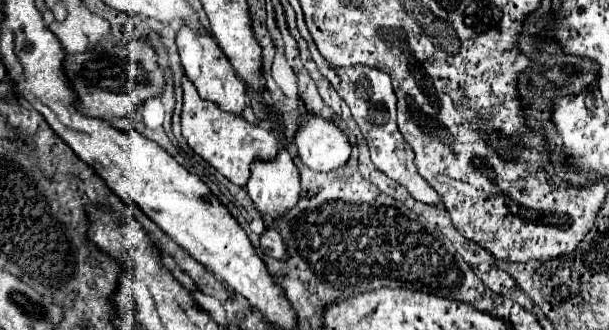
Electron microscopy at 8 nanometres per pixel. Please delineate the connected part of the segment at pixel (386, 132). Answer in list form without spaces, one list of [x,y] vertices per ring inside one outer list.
[[[303,19],[297,21],[297,27],[301,31],[301,35],[305,37],[307,45],[309,45],[309,51],[311,51],[311,57],[313,61],[317,63],[319,71],[331,81],[331,85],[335,87],[335,91],[339,93],[339,97],[349,105],[351,113],[353,113],[353,119],[357,121],[361,133],[365,135],[367,143],[369,143],[369,149],[371,149],[371,161],[373,165],[383,171],[387,177],[391,177],[393,181],[401,183],[413,199],[417,199],[419,203],[425,203],[425,205],[433,205],[433,207],[441,207],[441,197],[437,195],[437,191],[425,183],[425,179],[421,179],[421,175],[417,173],[417,167],[413,163],[415,155],[413,155],[413,149],[409,147],[409,143],[405,143],[403,135],[399,133],[397,129],[397,123],[395,123],[395,103],[397,103],[397,97],[395,97],[395,91],[391,87],[391,79],[387,73],[379,71],[379,69],[373,69],[373,67],[343,67],[343,69],[335,69],[331,67],[323,57],[321,53],[317,51]]]

